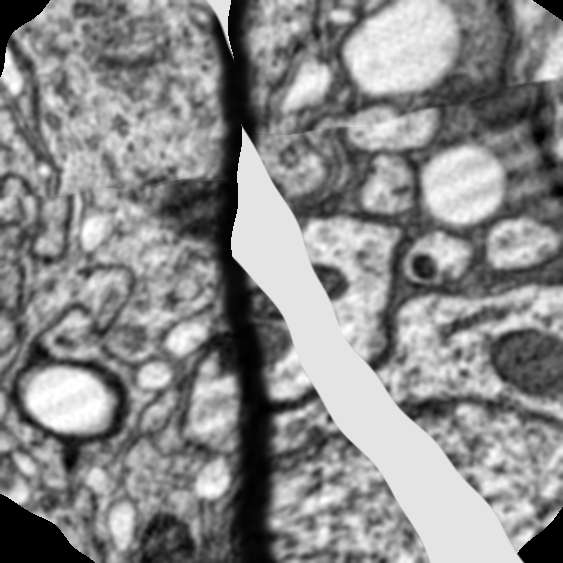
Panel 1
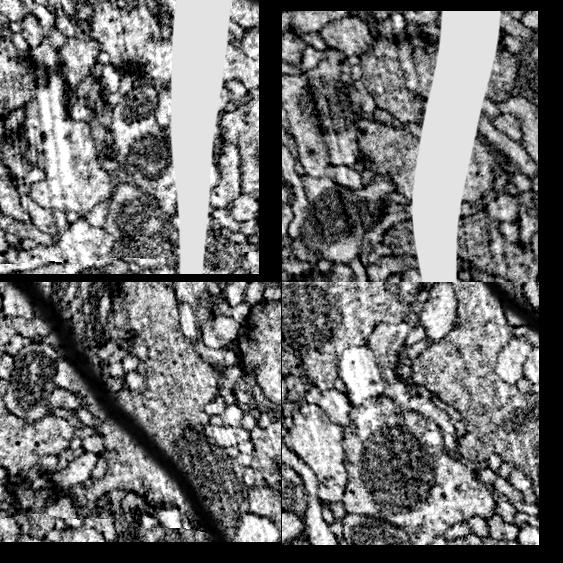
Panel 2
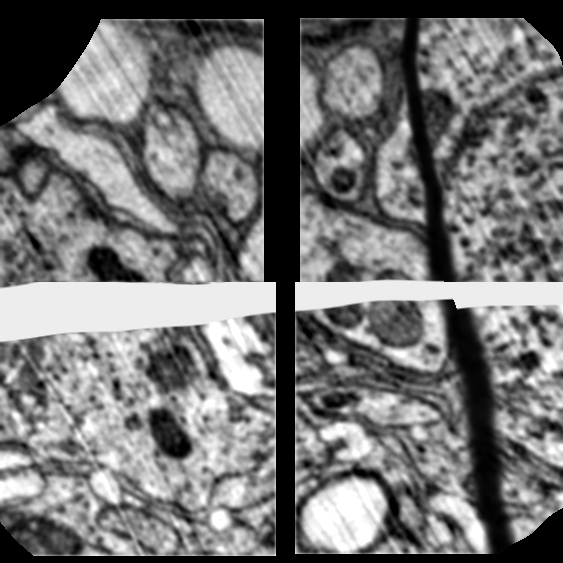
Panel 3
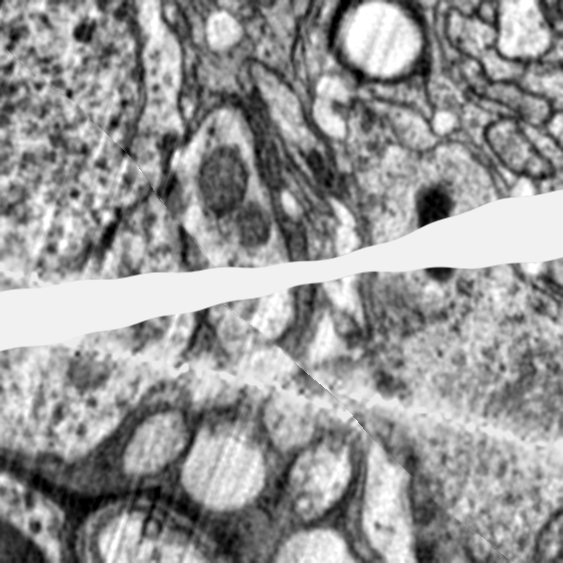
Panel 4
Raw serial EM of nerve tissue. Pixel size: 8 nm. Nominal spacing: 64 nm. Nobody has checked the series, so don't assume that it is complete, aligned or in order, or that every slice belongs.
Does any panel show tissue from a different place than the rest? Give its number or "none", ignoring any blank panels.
2

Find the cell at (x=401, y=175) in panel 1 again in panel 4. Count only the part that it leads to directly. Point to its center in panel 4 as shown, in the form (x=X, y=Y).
(x=291, y=418)

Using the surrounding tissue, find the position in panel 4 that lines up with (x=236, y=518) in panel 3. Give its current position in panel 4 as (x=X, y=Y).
(x=429, y=112)

